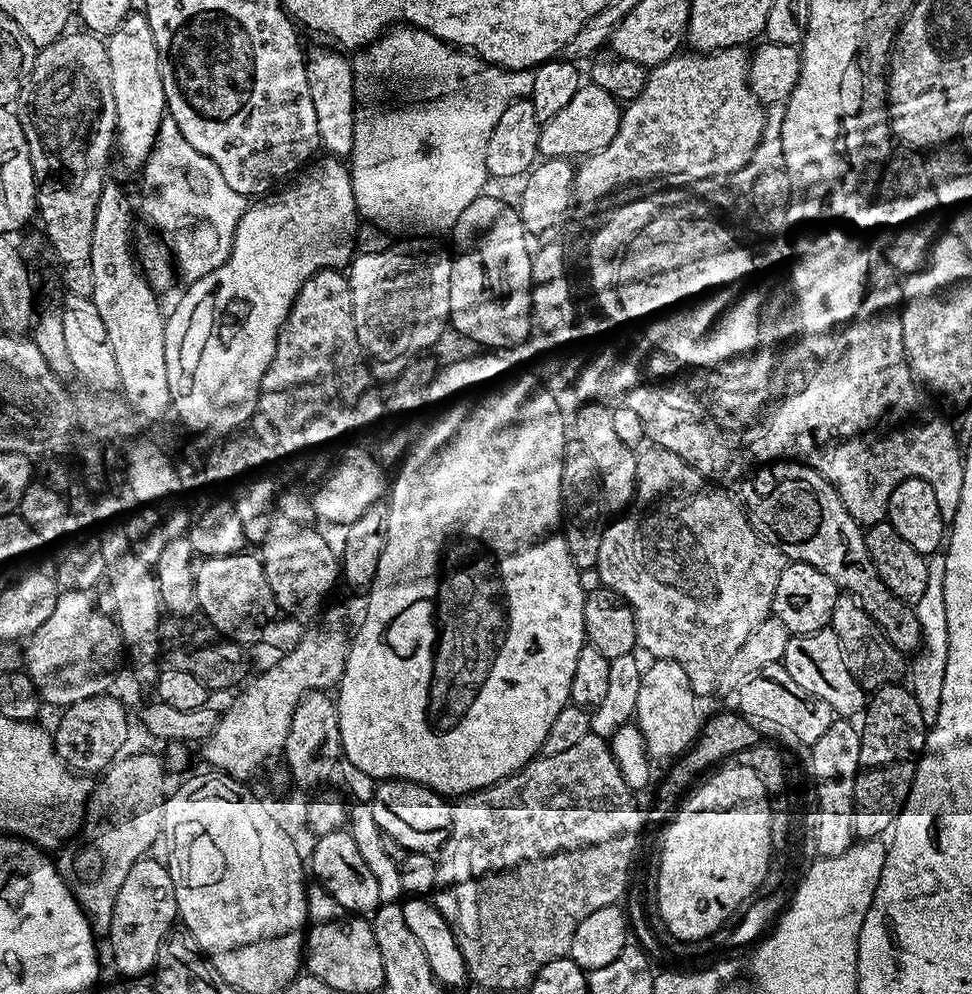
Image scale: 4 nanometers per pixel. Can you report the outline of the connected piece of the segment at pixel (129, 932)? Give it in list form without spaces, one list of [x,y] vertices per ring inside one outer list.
[[[145,858],[130,866],[130,874],[122,881],[122,890],[118,890],[118,902],[114,902],[114,914],[106,943],[112,947],[112,960],[116,968],[128,978],[144,978],[156,967],[158,946],[173,931],[172,923],[178,920],[174,882],[168,873],[168,865],[163,859]]]

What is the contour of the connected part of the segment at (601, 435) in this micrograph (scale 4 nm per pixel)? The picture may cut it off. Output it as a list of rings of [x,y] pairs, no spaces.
[[[584,402],[579,405],[576,417],[571,417],[570,432],[575,440],[590,454],[594,466],[598,466],[598,478],[602,482],[604,507],[609,513],[620,514],[631,505],[636,497],[636,457],[637,453],[626,442],[618,439],[614,431],[614,414],[606,404]]]

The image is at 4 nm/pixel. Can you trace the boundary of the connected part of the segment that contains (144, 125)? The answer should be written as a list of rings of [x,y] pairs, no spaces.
[[[134,10],[114,30],[114,34],[106,37],[108,45],[108,57],[110,58],[110,86],[114,86],[114,110],[116,111],[116,143],[115,151],[118,160],[128,168],[143,169],[144,163],[148,161],[150,150],[156,141],[156,135],[160,129],[160,123],[166,119],[166,94],[162,90],[162,66],[158,58],[158,46],[154,46],[154,30],[150,30],[150,22],[144,17],[143,11]]]

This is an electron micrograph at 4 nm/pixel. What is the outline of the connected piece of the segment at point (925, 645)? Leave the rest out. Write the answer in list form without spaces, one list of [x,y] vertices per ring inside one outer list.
[[[932,553],[927,559],[926,591],[922,598],[915,601],[914,607],[918,614],[919,626],[922,628],[923,638],[921,646],[915,653],[914,659],[908,668],[908,687],[918,702],[922,713],[922,722],[932,727],[938,718],[938,710],[941,708],[943,679],[946,678],[946,654],[949,650],[949,634],[946,625],[945,604],[945,570],[946,562],[944,553]]]

